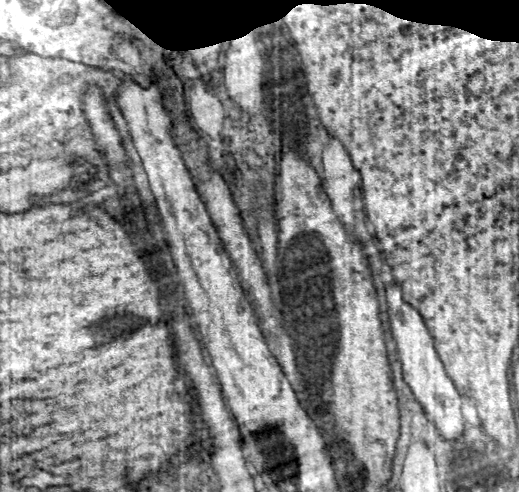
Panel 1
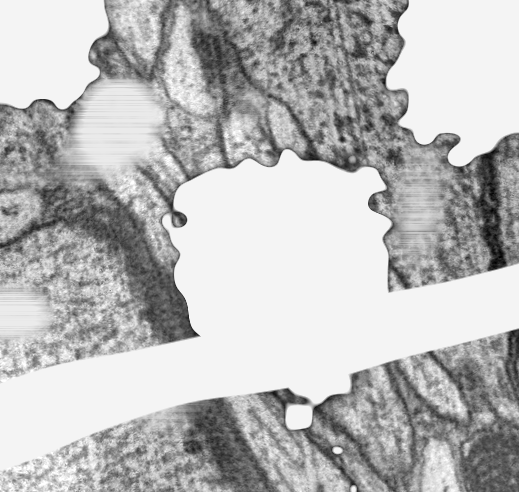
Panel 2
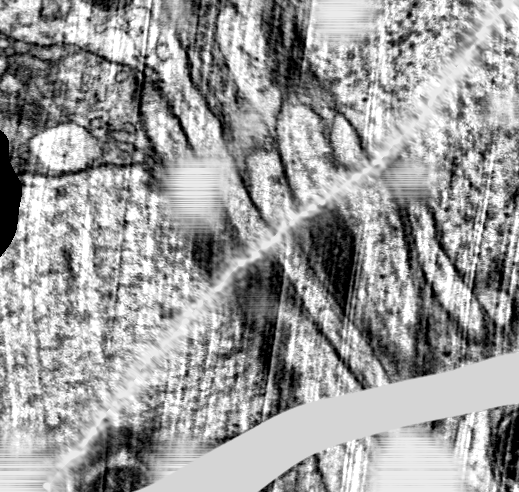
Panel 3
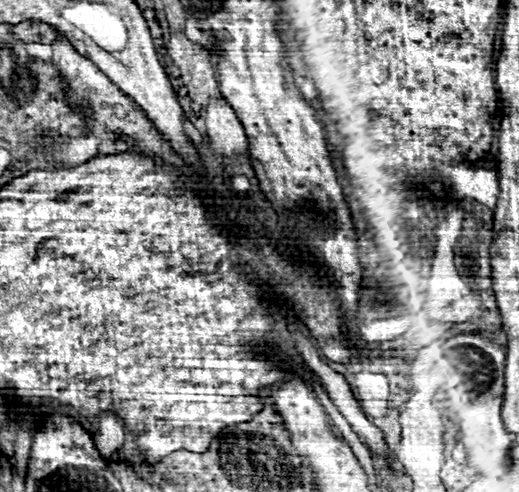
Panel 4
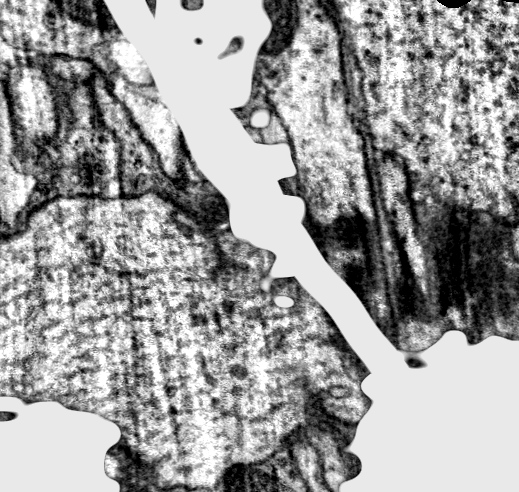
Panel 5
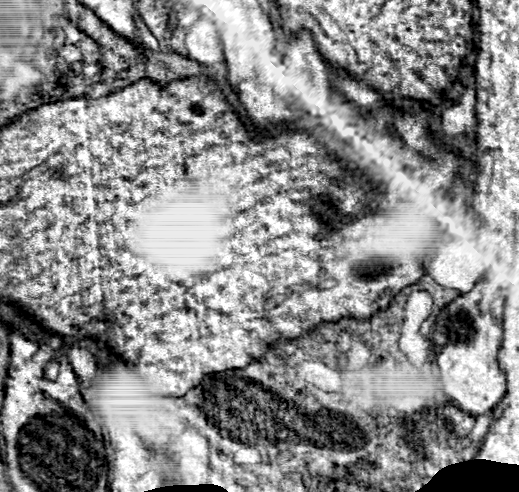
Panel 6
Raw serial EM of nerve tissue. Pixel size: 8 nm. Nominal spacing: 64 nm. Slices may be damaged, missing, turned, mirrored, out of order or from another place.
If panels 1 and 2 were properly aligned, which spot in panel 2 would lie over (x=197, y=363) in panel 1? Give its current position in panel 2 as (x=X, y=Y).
(x=205, y=413)

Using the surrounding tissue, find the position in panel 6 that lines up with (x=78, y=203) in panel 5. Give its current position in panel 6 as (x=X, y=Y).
(x=46, y=113)

